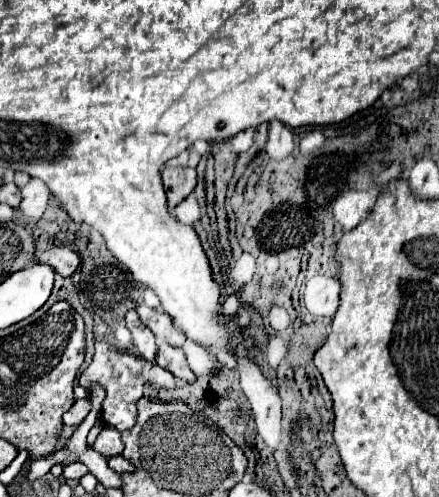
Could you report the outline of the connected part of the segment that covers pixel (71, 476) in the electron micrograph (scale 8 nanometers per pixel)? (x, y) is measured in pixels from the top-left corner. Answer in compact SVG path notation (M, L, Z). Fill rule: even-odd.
M73 462L73 464L67 464L65 468L63 468L63 478L65 480L79 480L83 474L87 474L89 470L87 470L87 466L85 464L81 464L81 462Z

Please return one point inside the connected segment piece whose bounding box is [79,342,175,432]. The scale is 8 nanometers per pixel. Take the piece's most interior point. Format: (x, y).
(123, 375)

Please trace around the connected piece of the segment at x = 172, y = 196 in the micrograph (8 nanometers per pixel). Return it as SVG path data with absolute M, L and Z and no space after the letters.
M183 166L163 168L161 176L163 176L165 192L167 192L169 210L173 210L183 198L187 198L193 192L195 184L197 184L195 168L183 168Z

